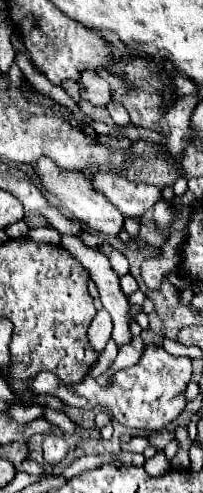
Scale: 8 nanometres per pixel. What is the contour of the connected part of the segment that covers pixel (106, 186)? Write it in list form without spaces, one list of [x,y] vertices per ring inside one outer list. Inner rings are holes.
[[[99,172],[95,176],[89,174],[89,178],[95,190],[105,194],[111,200],[111,204],[129,218],[143,218],[145,212],[157,200],[161,200],[161,190],[157,186],[133,184],[111,172]]]

